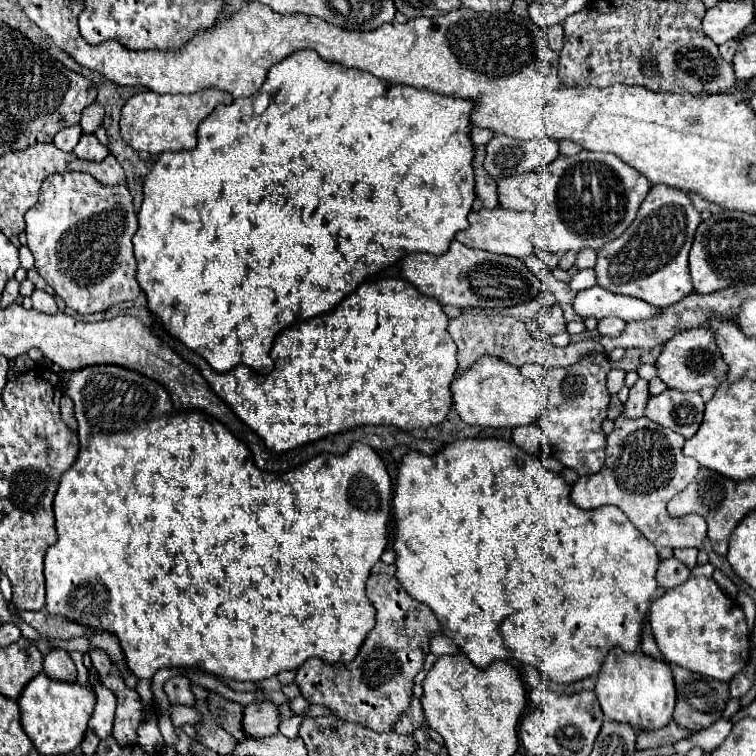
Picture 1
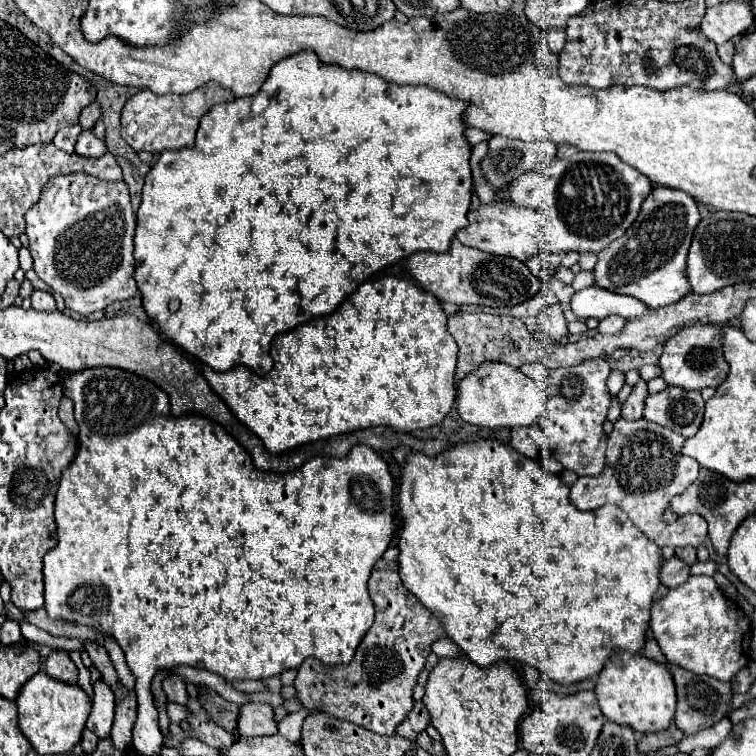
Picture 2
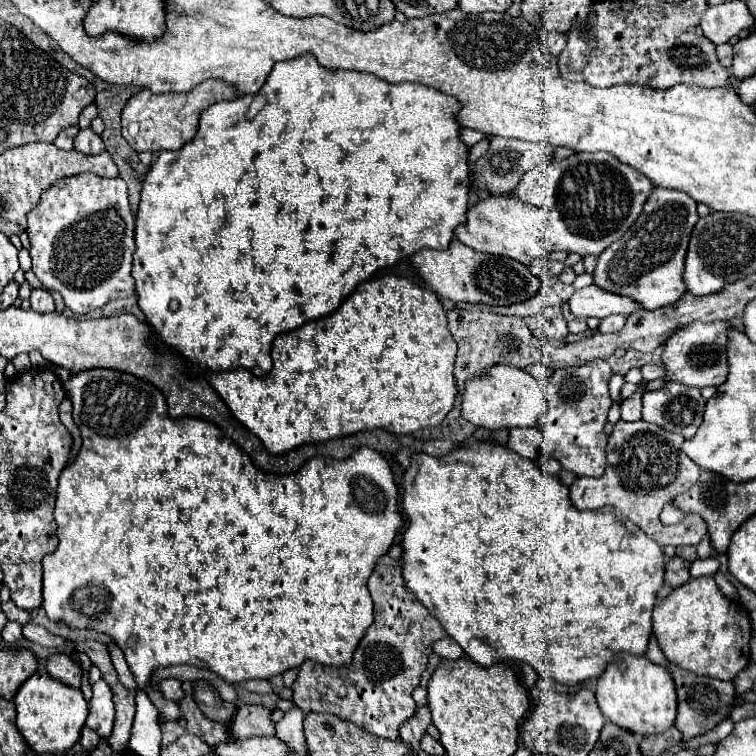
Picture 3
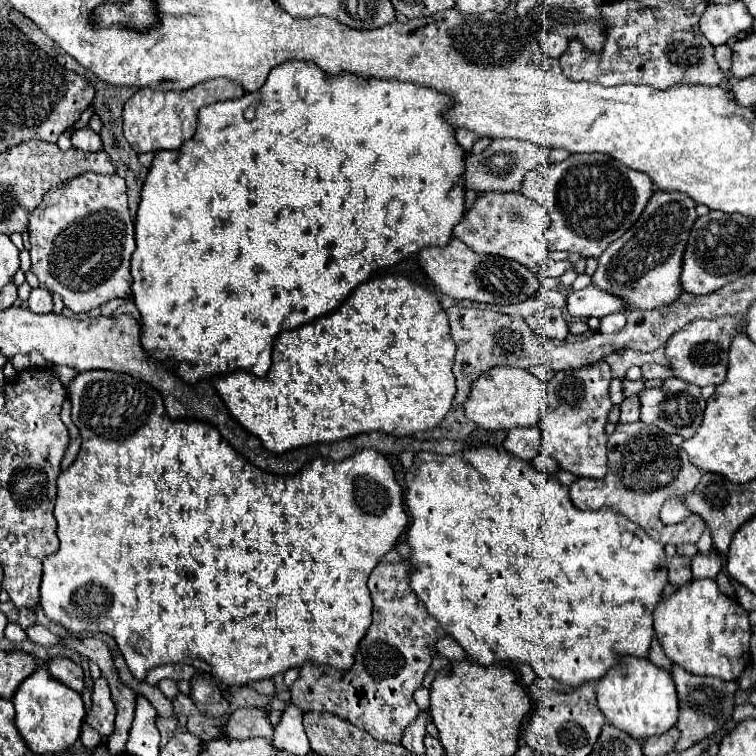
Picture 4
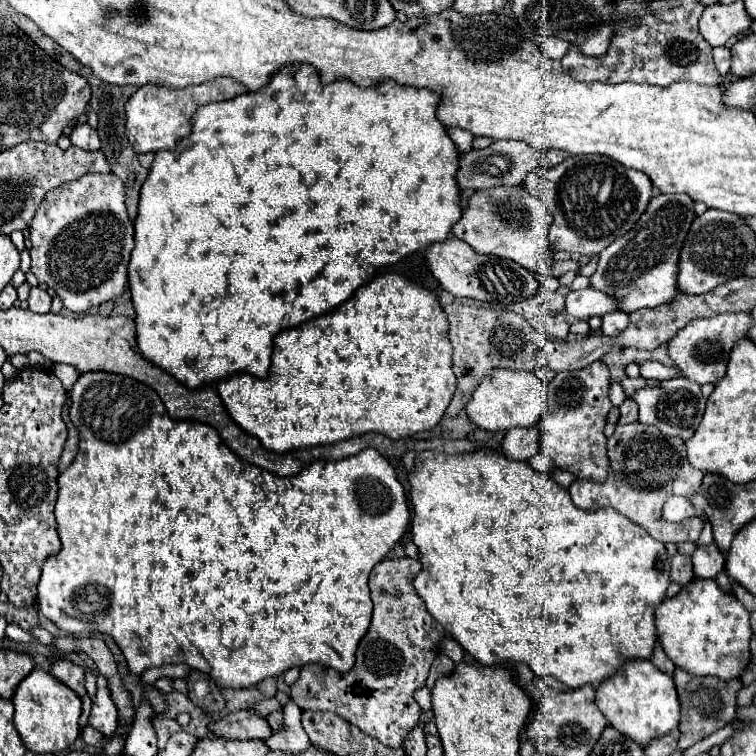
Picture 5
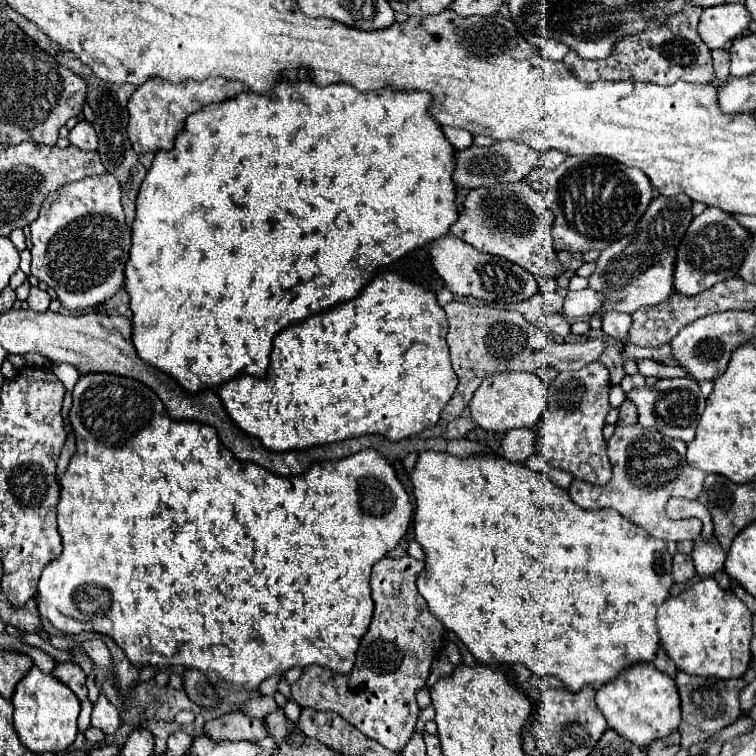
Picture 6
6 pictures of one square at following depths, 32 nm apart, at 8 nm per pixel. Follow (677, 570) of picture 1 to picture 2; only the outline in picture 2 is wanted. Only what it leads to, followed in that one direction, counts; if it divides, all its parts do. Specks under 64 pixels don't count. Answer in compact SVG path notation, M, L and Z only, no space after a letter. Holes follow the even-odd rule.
M670 558L662 564L660 568L660 582L668 588L674 588L674 586L680 586L684 584L688 578L690 578L690 566L684 564L680 558Z

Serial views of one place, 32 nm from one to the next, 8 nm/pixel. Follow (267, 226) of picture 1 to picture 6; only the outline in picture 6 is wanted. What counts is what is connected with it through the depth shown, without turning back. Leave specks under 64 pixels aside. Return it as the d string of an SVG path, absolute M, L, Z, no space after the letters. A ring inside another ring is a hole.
M300 68L296 82L280 78L266 94L244 92L236 98L210 104L208 108L194 112L186 120L188 124L178 136L174 148L156 152L136 200L132 248L130 260L126 262L124 288L130 294L130 308L134 312L132 342L140 358L162 372L168 372L168 376L176 378L188 392L214 388L224 380L232 380L242 374L264 378L270 364L272 338L278 332L314 316L316 312L324 312L344 300L352 300L352 296L356 296L382 266L388 266L408 252L446 236L460 216L456 206L456 184L452 180L456 150L430 112L432 100L434 98L424 90L398 90L390 86L360 92L352 84L338 82L322 88L312 82L308 68Z

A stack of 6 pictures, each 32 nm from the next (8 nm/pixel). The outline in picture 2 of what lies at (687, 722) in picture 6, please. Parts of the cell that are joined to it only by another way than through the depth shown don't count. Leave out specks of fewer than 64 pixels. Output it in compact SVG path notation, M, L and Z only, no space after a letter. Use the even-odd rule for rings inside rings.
M670 666L670 672L674 676L676 694L678 694L678 706L676 706L674 722L686 736L696 734L700 730L706 730L726 716L728 702L732 698L730 682L720 682L716 678L710 678L710 676L698 676L698 674L688 672L680 666Z

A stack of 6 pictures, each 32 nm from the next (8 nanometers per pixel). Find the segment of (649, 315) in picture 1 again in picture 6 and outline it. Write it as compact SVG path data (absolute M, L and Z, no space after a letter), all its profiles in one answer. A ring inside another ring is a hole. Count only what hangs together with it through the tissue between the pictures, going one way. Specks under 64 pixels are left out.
M592 288L568 292L564 298L564 306L560 314L572 316L572 318L590 318L606 310L606 300Z

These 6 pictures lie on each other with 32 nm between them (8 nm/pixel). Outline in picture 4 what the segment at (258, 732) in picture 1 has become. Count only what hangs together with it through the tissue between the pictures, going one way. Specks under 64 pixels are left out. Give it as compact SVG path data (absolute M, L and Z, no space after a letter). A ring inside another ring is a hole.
M238 708L224 724L224 734L230 740L246 740L254 736L272 738L274 726L268 720L268 712L262 708Z

